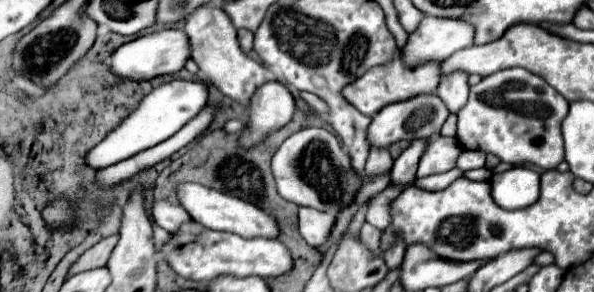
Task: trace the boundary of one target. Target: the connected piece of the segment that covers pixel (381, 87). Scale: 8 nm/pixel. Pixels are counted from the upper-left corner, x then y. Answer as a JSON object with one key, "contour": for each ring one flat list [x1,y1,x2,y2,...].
{"contour":[[398,57,388,65,380,65,380,67,372,67,370,71,366,71,362,77,358,77,358,81,352,81,350,85,346,85,342,89,344,99,354,105,360,113,364,115,376,115,382,107,390,105,390,103,398,103,398,101,406,101,410,97,416,97,420,93,434,93,440,81,440,67,442,63,436,61,426,61,426,65,420,67,406,67,404,59]]}

